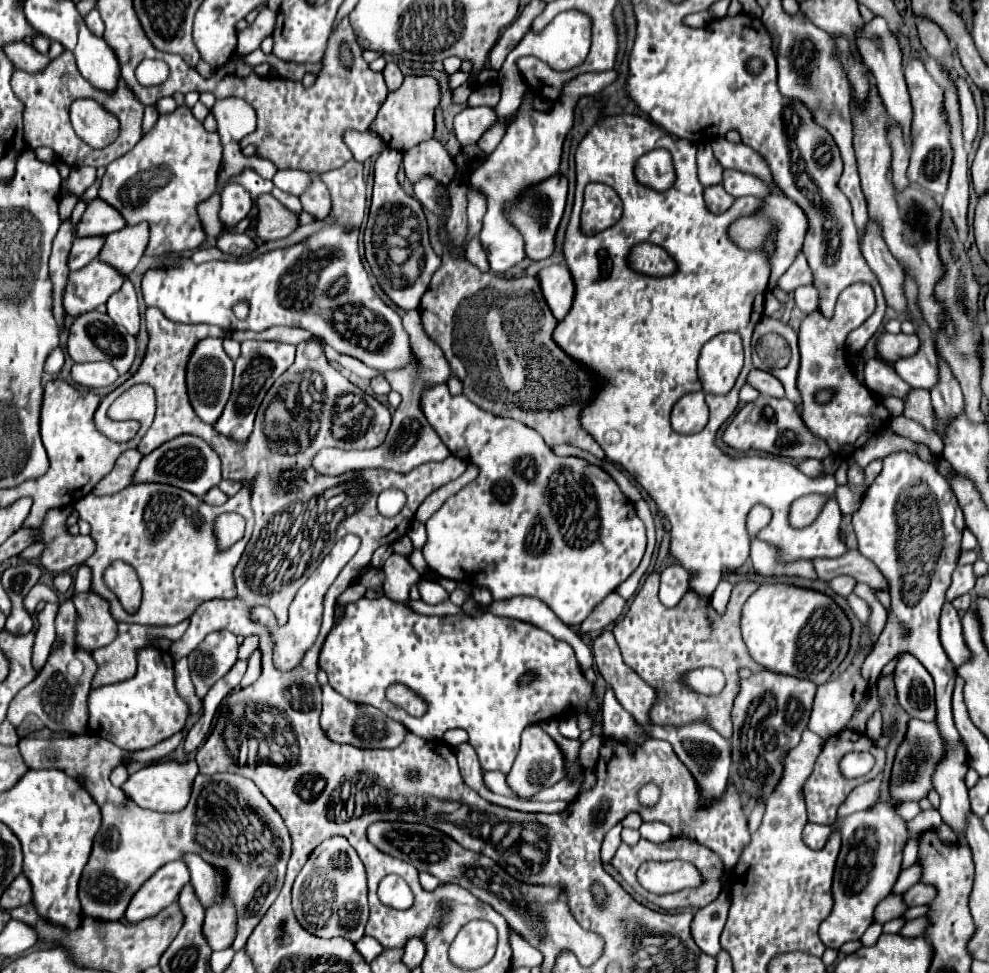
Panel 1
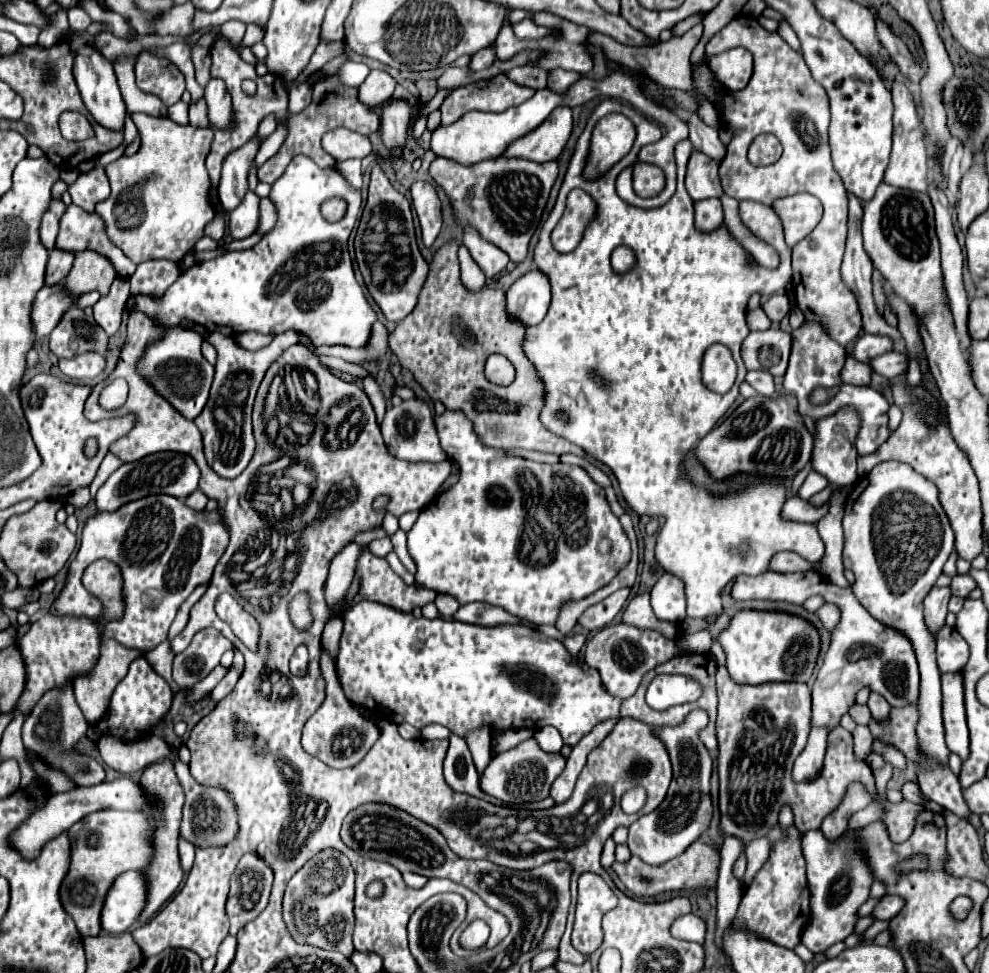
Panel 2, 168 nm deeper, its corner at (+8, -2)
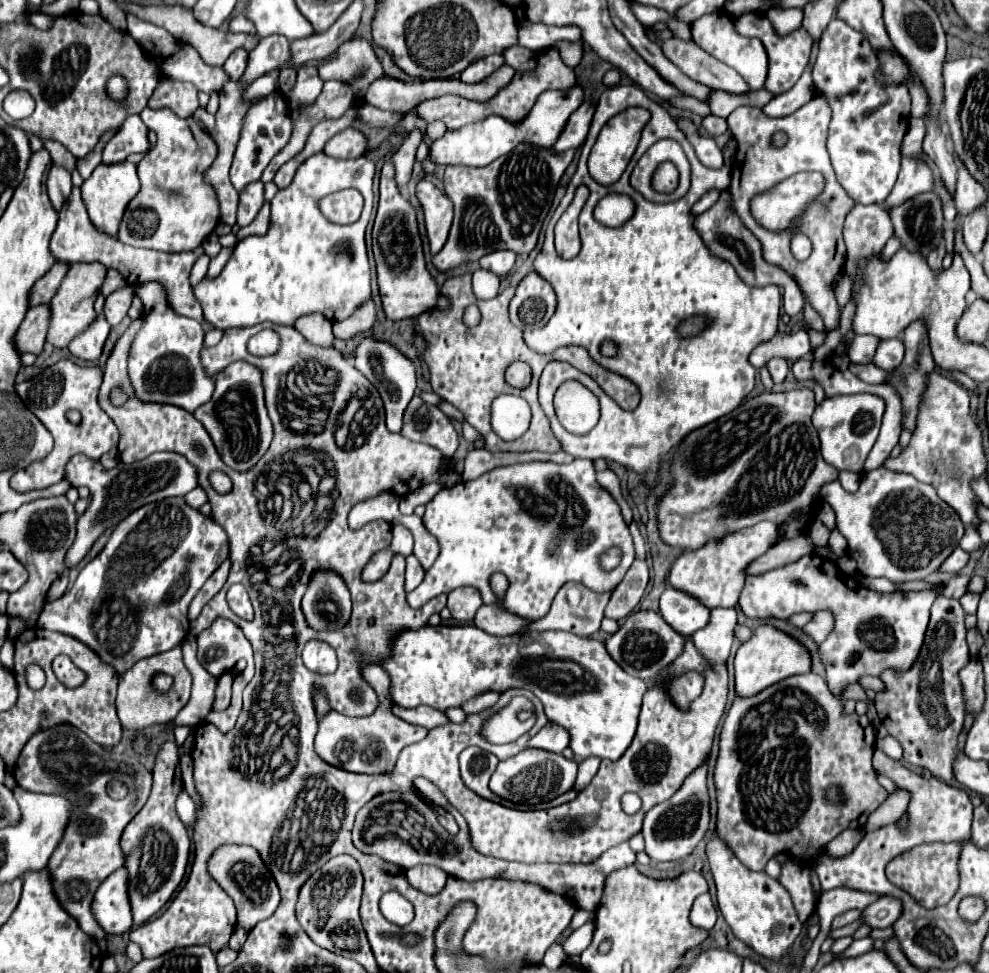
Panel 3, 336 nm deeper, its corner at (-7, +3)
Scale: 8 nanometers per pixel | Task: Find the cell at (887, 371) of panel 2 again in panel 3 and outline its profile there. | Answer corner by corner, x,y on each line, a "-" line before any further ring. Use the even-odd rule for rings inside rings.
886,339
886,341
880,341
876,355
874,355
874,363
882,369
892,371
902,363
904,353
906,353
906,349
900,339

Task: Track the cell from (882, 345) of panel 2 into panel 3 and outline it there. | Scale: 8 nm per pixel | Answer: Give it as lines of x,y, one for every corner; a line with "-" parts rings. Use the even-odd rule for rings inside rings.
856,335
850,343
850,361
852,363
870,363
872,353
876,353
876,345
880,345
878,337
872,335

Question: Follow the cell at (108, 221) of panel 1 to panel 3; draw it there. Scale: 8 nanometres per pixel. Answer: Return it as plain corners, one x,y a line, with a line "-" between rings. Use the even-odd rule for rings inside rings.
74,187
72,189
72,195
68,197
66,205
62,207
60,211
60,221
58,221
58,227
52,235
52,241
50,241
50,251
54,253
54,257
58,261
64,261
68,265
72,263
78,263
78,261
100,261
104,263
106,267
110,269
116,269
120,271
120,275
126,279
128,285
140,285
140,283
146,283
146,281
158,281
164,285
166,293
168,293
168,301
170,305
184,317
190,317
190,319
196,319
202,323
202,329
204,331
212,331
216,327
208,325
208,321
204,321
204,313
202,313
202,307
200,303
196,301
194,293
192,293
192,287
190,287
190,269
194,265
194,261
198,259
198,255
204,251
202,247
200,249
194,249
194,251
188,251
188,253
162,253
162,251
152,251
152,249
138,249
138,247
130,247
130,245
124,245
122,241
118,241
116,237
110,237
106,235
104,231
96,229
94,223
90,221
88,217
88,211
86,211
86,205
80,197
80,189

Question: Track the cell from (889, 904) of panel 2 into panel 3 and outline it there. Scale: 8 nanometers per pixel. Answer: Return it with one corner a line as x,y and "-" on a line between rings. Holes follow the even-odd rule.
880,897
876,903
868,905
862,915
866,925
870,925
872,929
884,929
884,927
892,927
898,917
902,913
902,905
900,901
896,901
894,897

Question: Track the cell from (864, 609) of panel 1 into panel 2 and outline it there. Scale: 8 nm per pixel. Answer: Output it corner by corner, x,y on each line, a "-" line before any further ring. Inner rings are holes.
823,604
815,614
821,620
823,628
827,628
827,630
833,630
833,626
837,624
837,618
839,618
837,606
829,606
829,604

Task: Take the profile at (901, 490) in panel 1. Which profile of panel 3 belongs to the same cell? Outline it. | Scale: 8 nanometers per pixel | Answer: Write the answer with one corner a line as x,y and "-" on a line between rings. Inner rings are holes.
884,467
868,471
864,473
860,489
856,493
846,493
836,479
820,489
820,497
828,501
836,511
836,527
848,539
848,555
856,559
858,573
866,577
886,577
894,585
906,581
922,581
934,575
960,545
960,537
964,537
964,523
960,521
958,513
946,501
940,501
940,497
936,497
936,489
932,489
932,485
924,485
908,473
888,471

